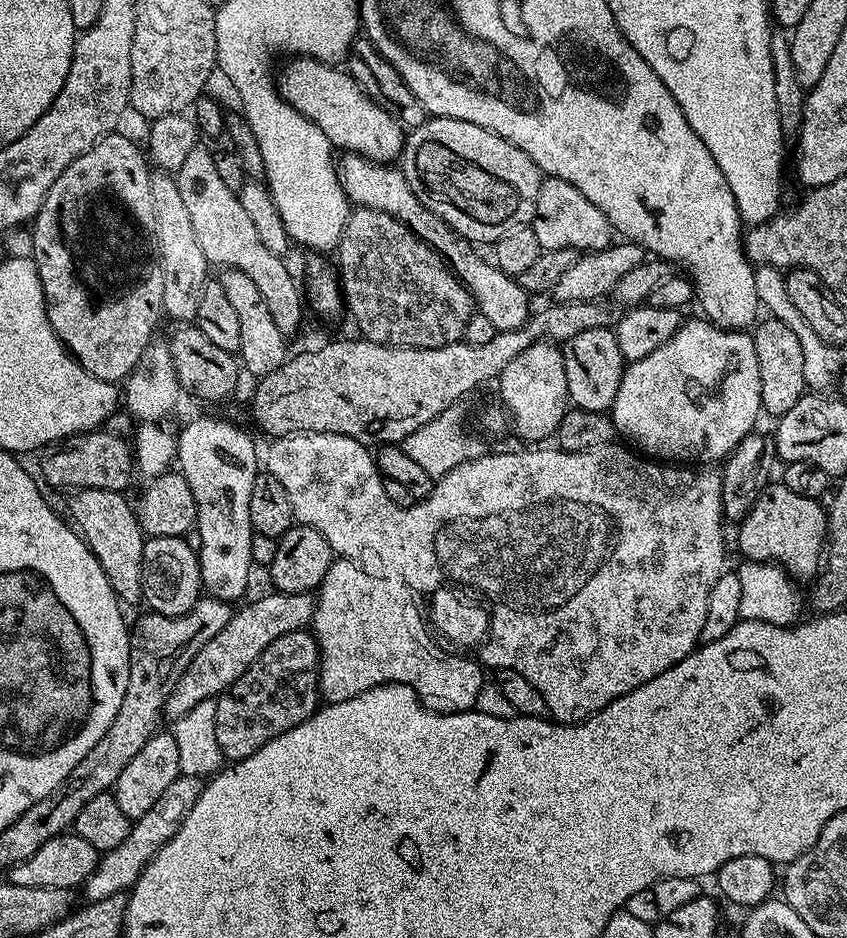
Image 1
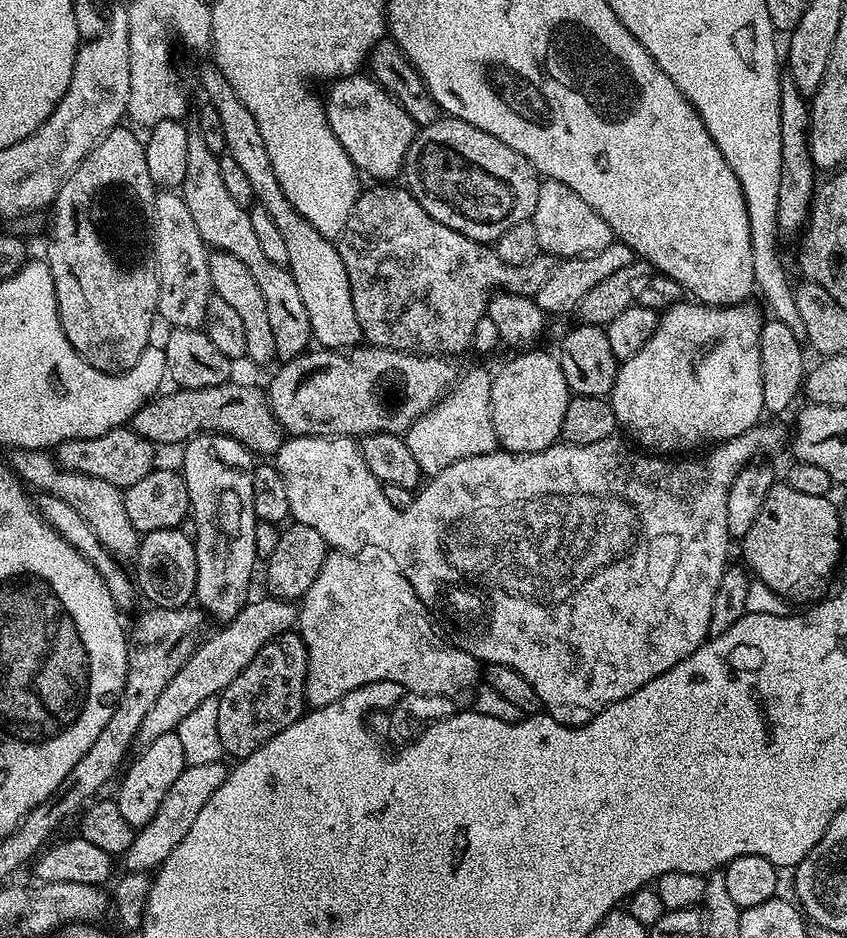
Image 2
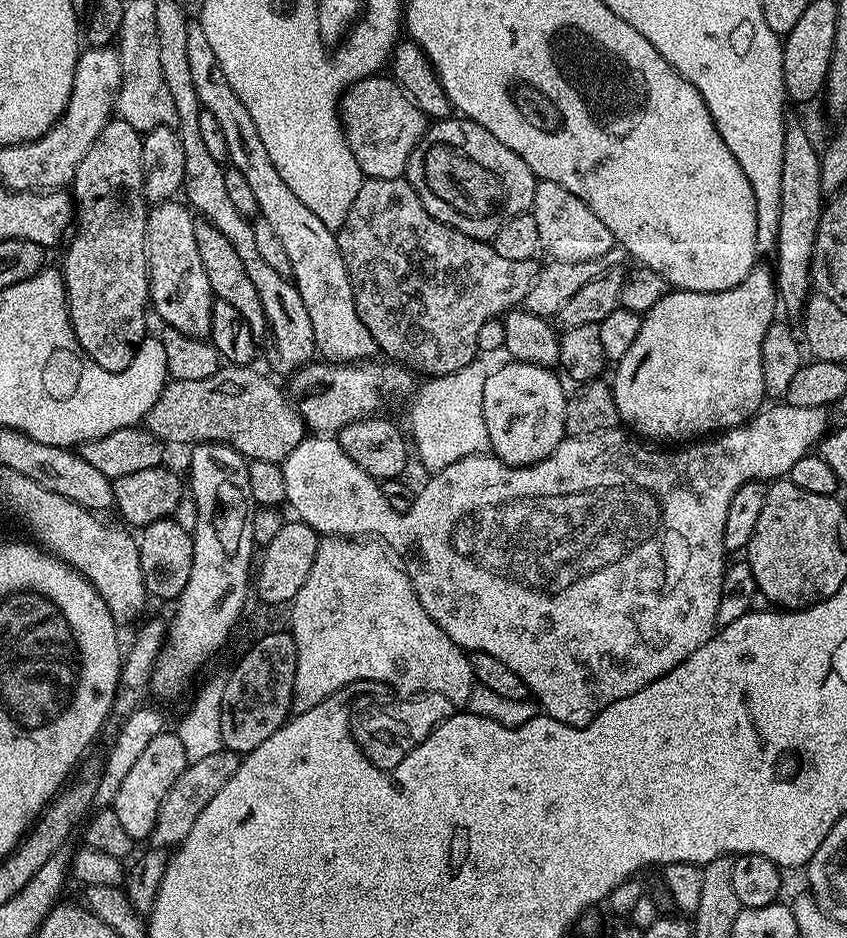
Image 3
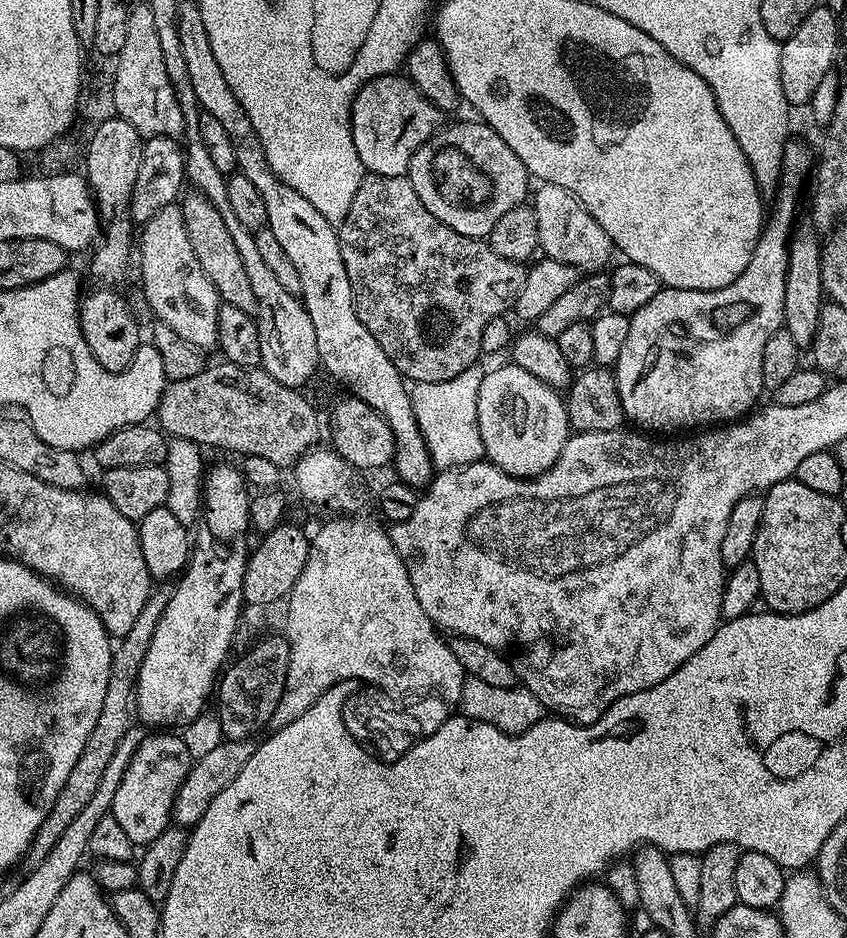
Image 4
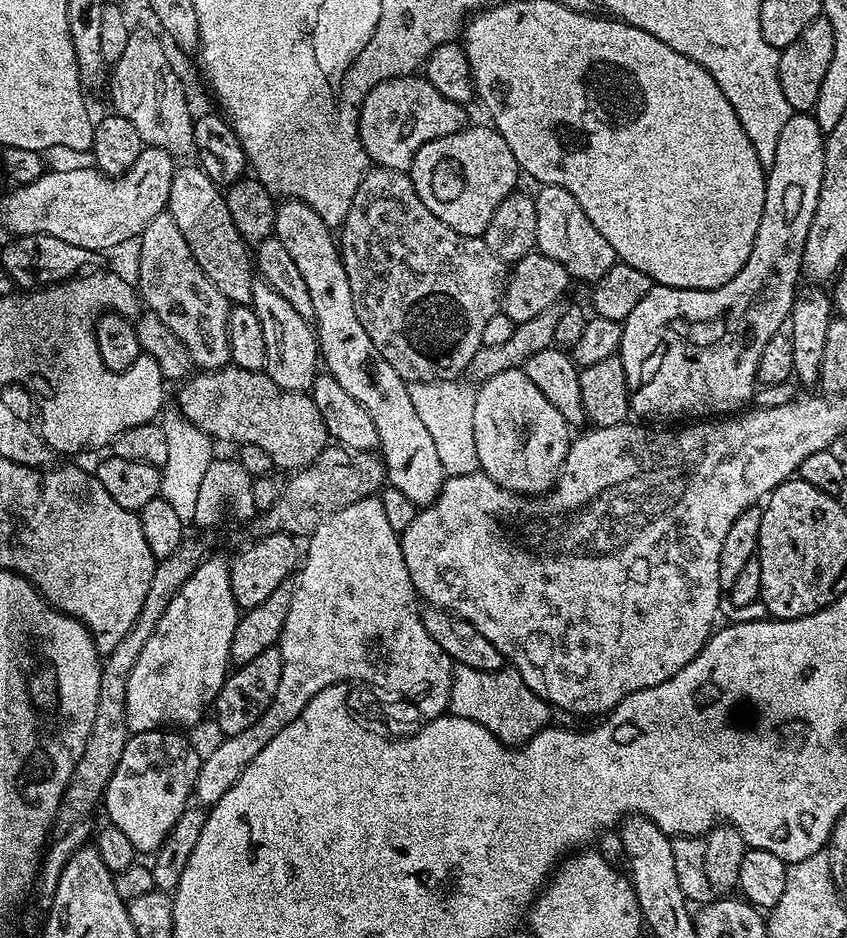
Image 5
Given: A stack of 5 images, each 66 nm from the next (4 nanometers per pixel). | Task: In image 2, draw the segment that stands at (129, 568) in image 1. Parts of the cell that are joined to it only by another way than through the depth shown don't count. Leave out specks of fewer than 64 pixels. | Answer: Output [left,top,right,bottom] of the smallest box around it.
[10,448,141,562]

